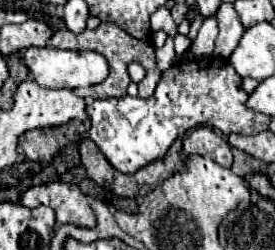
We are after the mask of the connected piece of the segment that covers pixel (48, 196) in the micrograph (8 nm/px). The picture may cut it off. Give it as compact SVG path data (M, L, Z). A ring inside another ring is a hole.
M55 181L55 183L31 187L23 193L21 203L25 207L39 207L39 205L53 207L53 211L57 213L57 225L71 223L87 229L93 229L97 225L95 213L87 197L73 183Z

